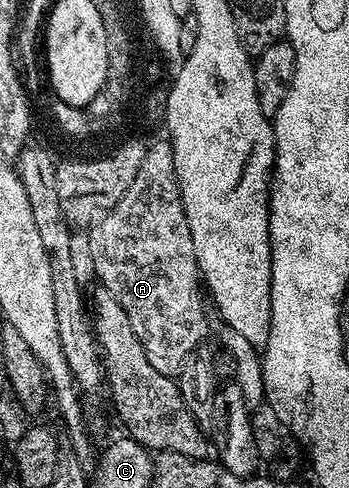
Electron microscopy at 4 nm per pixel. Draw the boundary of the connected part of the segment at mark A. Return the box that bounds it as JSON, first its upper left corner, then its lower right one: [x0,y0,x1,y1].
[88,140,206,378]

